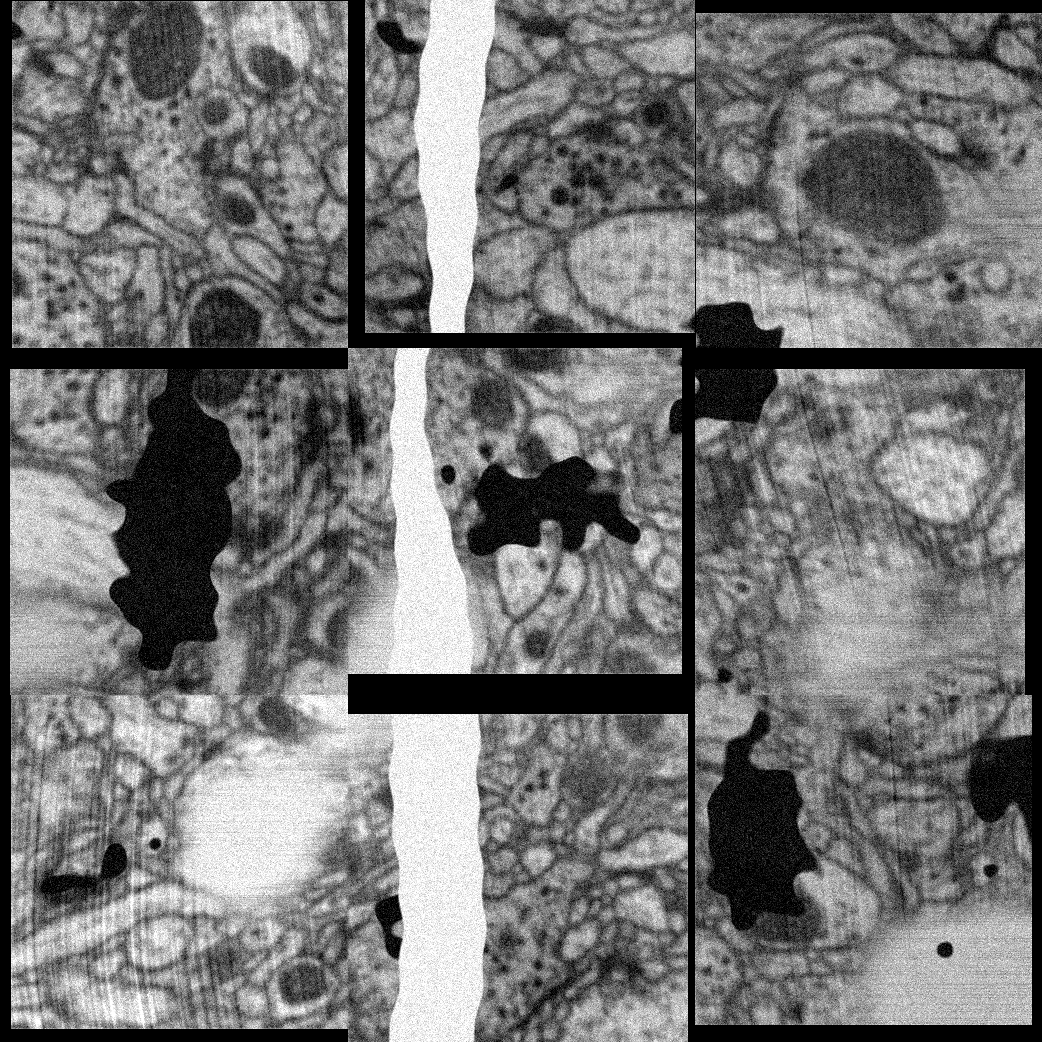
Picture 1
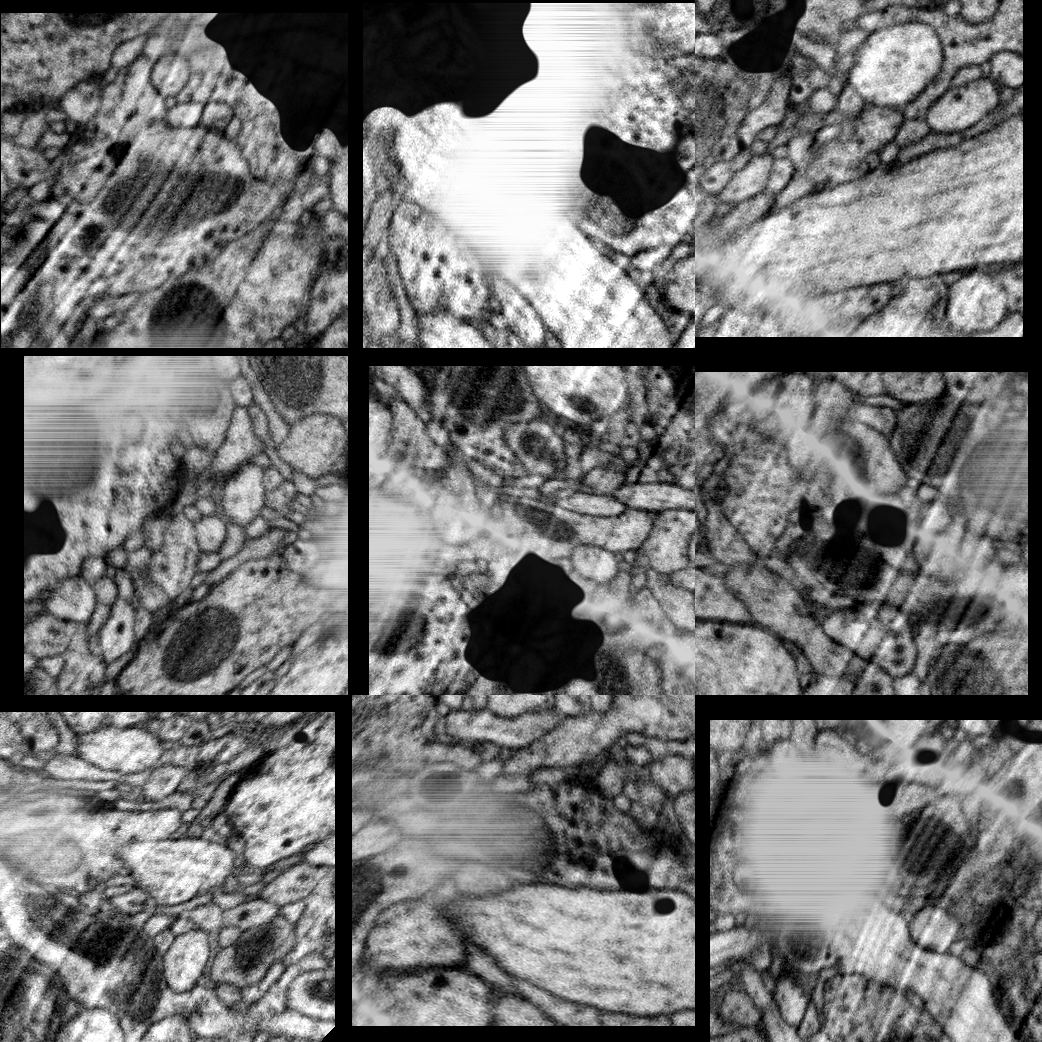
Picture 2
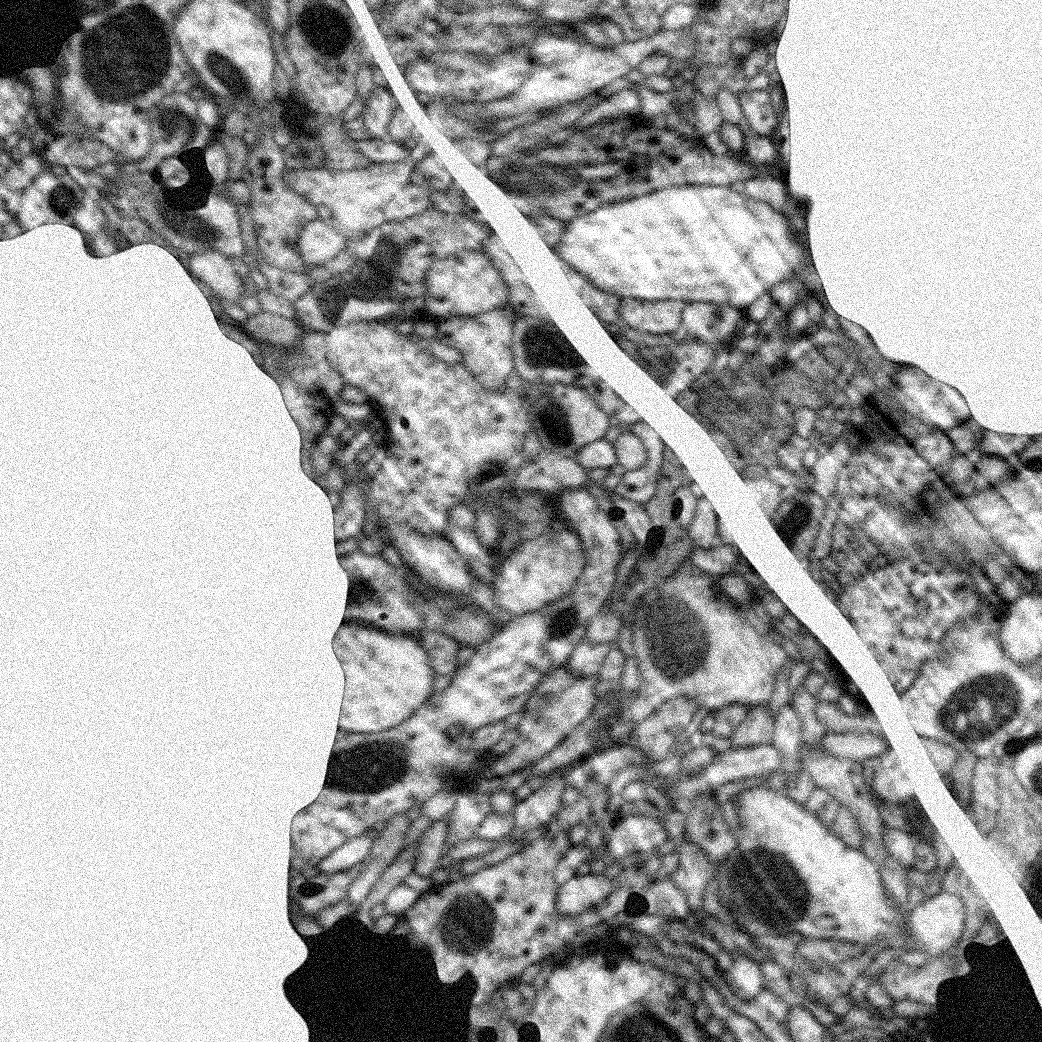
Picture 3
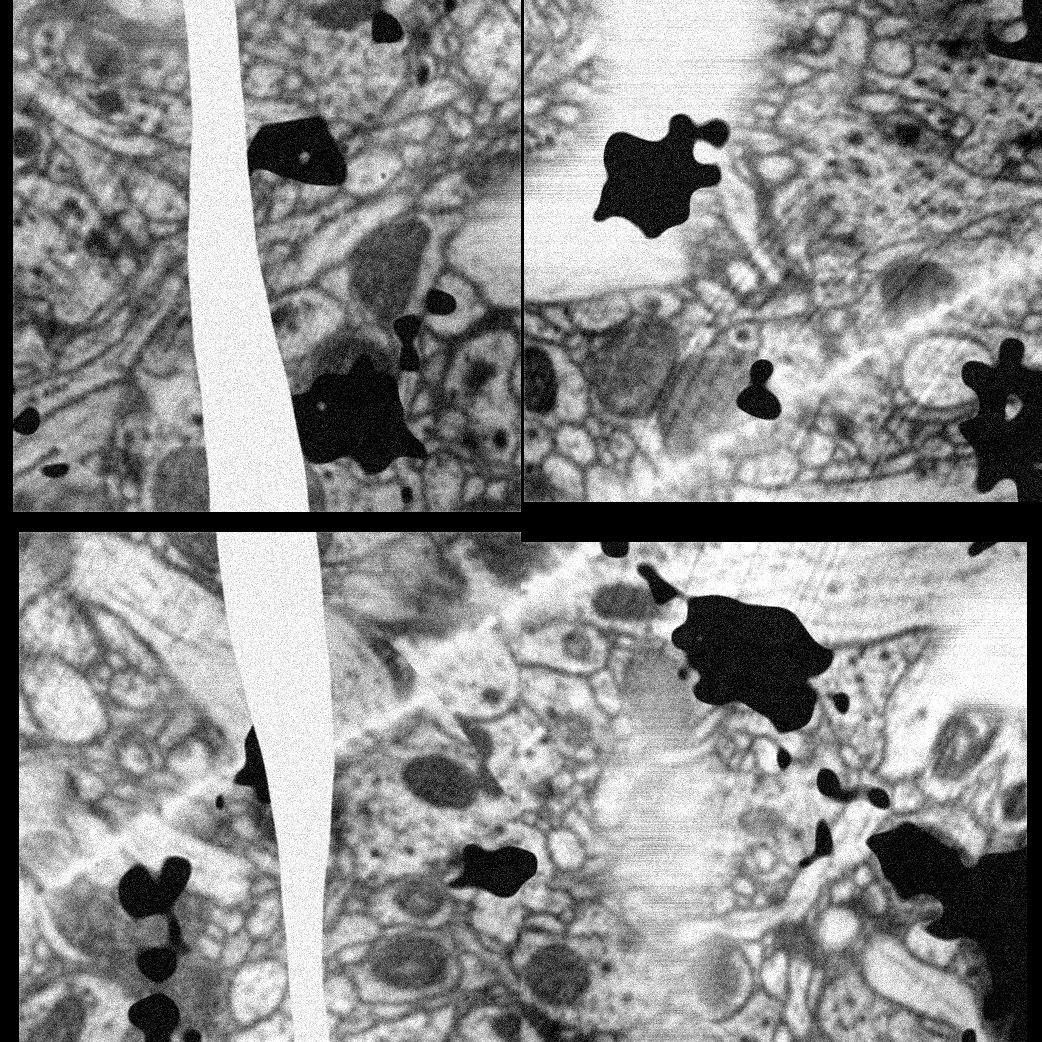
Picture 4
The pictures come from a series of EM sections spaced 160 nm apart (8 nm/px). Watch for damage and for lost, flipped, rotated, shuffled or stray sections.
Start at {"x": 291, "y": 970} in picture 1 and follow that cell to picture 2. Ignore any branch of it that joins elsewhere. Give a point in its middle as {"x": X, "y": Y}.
{"x": 325, "y": 994}

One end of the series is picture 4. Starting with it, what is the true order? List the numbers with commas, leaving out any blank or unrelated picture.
4, 2, 3, 1

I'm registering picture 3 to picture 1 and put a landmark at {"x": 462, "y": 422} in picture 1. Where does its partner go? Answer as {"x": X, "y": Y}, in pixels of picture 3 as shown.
{"x": 474, "y": 425}

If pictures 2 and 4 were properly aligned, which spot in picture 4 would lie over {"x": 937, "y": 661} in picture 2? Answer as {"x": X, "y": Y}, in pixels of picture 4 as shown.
{"x": 625, "y": 664}

